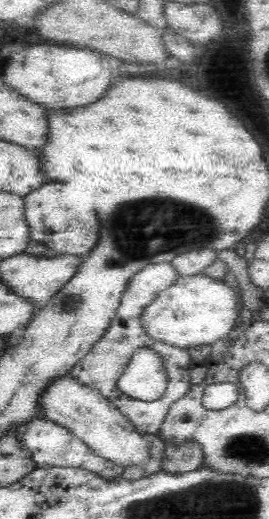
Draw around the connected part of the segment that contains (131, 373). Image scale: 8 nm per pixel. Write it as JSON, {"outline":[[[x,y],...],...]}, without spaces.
{"outline":[[[139,350],[118,381],[121,391],[137,400],[155,400],[163,395],[163,370],[151,350]]]}

